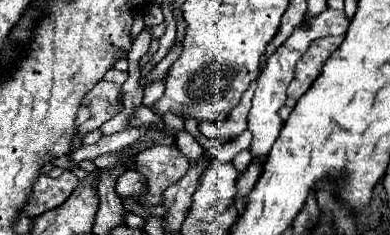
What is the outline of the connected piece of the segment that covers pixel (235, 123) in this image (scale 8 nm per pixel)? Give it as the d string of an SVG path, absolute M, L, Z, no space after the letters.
M253 82L245 90L239 104L227 114L227 118L223 122L217 124L217 128L219 128L219 138L217 140L223 140L223 142L233 140L235 136L239 136L241 132L247 130L247 114L249 114L249 108L251 108L251 98L253 98L255 88L257 88L257 82Z

